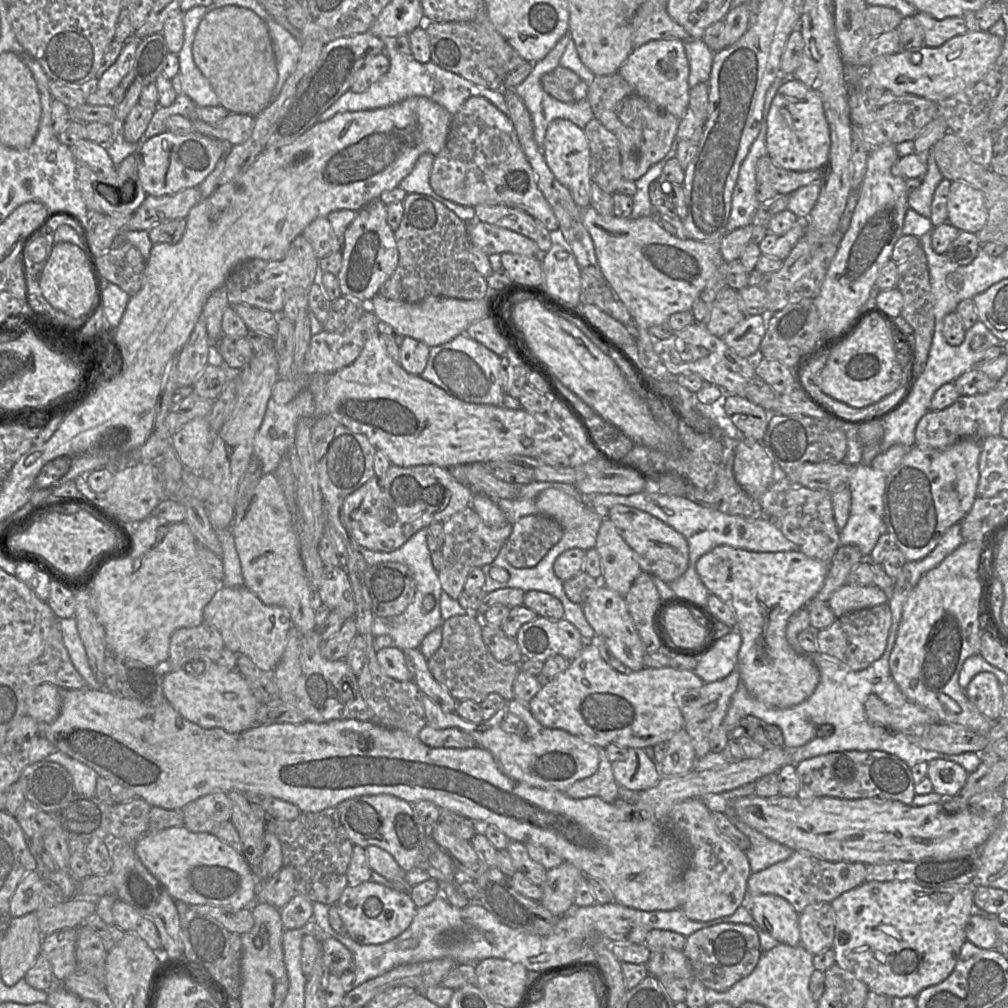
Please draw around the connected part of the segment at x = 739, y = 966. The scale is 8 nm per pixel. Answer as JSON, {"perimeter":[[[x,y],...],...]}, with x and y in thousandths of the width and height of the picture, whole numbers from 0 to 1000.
{"perimeter":[[[715,916],[694,922],[682,930],[678,940],[688,962],[688,971],[694,973],[701,981],[720,983],[730,974],[742,968],[751,958],[756,947],[752,925],[744,918],[737,916]]]}

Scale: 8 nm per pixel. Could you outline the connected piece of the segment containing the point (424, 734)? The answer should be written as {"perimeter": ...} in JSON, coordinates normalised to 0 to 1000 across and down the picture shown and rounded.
{"perimeter":[[[423,719],[414,732],[426,741],[431,742],[469,742],[472,736],[467,729],[454,722],[432,723]]]}

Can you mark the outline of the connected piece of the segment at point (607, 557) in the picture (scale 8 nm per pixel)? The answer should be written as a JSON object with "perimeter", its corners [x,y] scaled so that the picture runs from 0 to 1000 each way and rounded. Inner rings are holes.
{"perimeter":[[[603,513],[598,514],[589,544],[596,559],[596,570],[591,576],[619,591],[637,566],[631,551]]]}

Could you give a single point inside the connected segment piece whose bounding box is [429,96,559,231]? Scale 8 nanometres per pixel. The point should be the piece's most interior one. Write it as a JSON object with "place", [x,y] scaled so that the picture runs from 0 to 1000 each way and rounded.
{"place":[478,161]}

